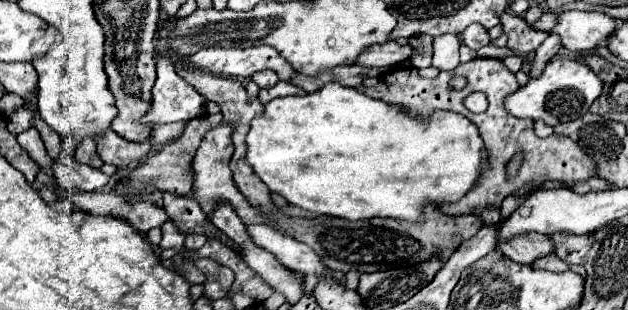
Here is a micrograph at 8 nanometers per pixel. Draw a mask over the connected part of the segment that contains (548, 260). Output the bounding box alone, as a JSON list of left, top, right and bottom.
[533,254,569,272]

